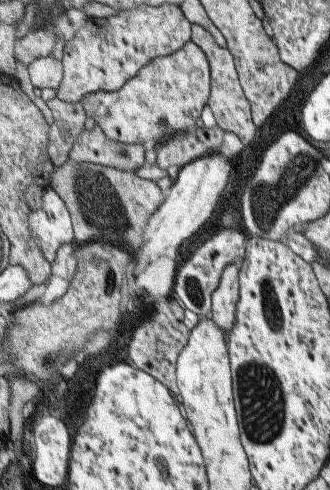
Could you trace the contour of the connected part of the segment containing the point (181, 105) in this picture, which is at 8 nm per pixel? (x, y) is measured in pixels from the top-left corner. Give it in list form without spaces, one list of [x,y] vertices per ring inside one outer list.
[[[190,40],[184,43],[177,52],[166,57],[158,57],[147,63],[136,76],[128,80],[118,91],[98,91],[85,95],[80,100],[85,116],[90,116],[110,140],[124,144],[142,144],[143,142],[156,142],[155,147],[162,144],[166,138],[178,133],[188,131],[195,127],[196,120],[200,118],[202,109],[209,97],[209,66],[205,55]]]

